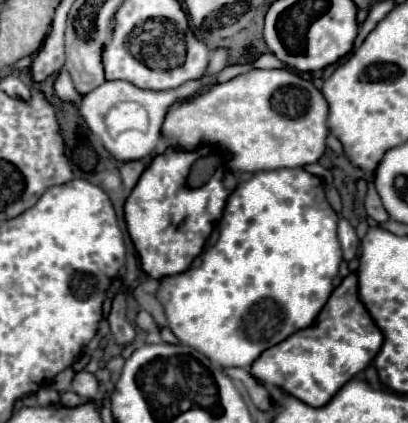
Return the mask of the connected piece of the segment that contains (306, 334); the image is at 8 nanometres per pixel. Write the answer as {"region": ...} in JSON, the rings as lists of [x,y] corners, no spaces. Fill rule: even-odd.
{"region":[[[350,273],[332,291],[328,303],[318,313],[314,323],[292,333],[272,349],[266,349],[252,363],[250,373],[258,383],[274,385],[310,407],[322,407],[344,383],[348,383],[358,371],[364,371],[374,361],[382,341],[384,337],[380,329],[358,301],[358,281],[356,275]]]}

